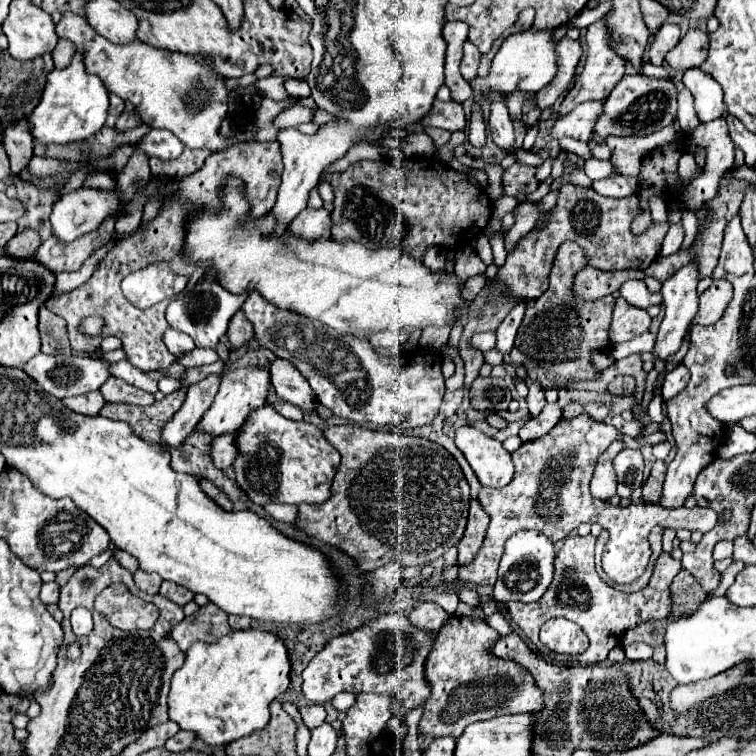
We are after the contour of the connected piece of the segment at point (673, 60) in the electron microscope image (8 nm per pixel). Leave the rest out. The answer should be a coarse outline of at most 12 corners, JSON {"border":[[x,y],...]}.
{"border":[[688,30],[666,54],[674,70],[700,66],[708,54],[708,34]]}

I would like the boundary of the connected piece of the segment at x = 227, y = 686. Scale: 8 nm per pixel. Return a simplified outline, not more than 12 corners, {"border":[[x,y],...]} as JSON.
{"border":[[282,638],[196,642],[172,676],[170,720],[208,744],[268,724],[290,688]]}

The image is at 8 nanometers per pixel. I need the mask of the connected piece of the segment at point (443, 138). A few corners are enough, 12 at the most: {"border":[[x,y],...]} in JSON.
{"border":[[426,128],[436,148],[450,140],[450,132],[438,128]]}

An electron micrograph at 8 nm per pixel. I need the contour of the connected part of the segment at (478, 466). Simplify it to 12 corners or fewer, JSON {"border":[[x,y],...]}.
{"border":[[474,426],[456,430],[456,446],[482,486],[512,480],[512,458]]}

